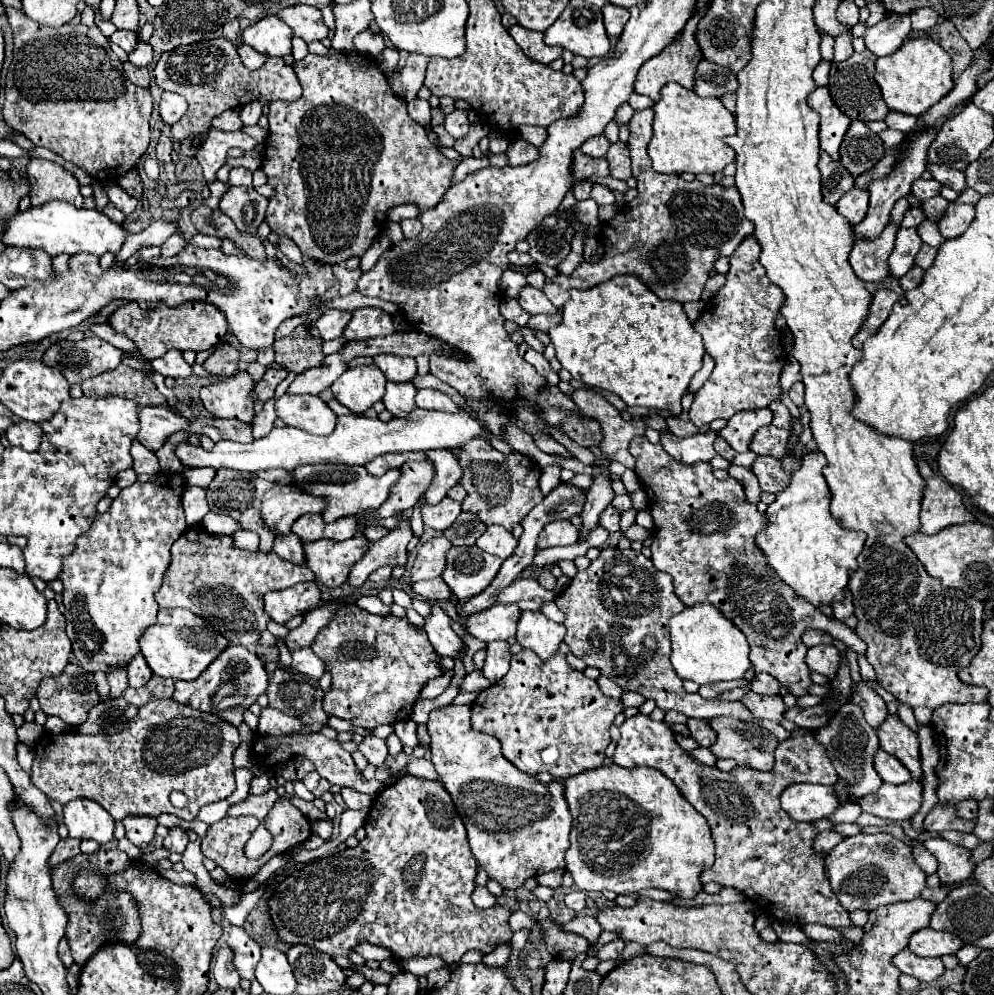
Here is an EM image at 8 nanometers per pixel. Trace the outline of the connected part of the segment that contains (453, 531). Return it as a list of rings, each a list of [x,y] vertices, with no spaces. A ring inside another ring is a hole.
[[[461,512],[457,520],[443,532],[453,546],[473,546],[481,534],[485,534],[487,526],[473,514]]]

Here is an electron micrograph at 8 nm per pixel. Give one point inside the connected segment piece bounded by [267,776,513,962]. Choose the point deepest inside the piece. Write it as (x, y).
(407, 885)

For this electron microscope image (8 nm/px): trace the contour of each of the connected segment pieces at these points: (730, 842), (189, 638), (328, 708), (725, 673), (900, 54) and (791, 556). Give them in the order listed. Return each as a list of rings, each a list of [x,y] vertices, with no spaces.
[[[637,714],[627,718],[621,726],[621,740],[617,744],[617,750],[613,754],[613,762],[623,766],[623,768],[633,768],[633,766],[649,766],[655,768],[659,772],[663,772],[667,778],[671,778],[675,782],[675,786],[679,788],[679,792],[685,796],[685,800],[707,818],[709,826],[711,826],[711,834],[715,840],[715,848],[717,848],[717,856],[715,856],[715,864],[713,868],[705,870],[701,874],[701,882],[719,882],[721,886],[731,886],[735,890],[739,890],[741,894],[745,894],[755,906],[759,906],[763,910],[763,914],[767,914],[773,920],[779,922],[791,922],[795,926],[807,926],[807,924],[821,924],[821,926],[829,926],[829,928],[849,928],[853,926],[849,912],[839,904],[835,892],[831,890],[831,884],[825,876],[825,854],[817,854],[813,844],[817,838],[817,828],[809,822],[797,822],[793,820],[779,802],[781,792],[797,782],[825,782],[825,784],[835,784],[837,782],[837,774],[833,764],[829,762],[829,758],[825,756],[825,748],[821,748],[821,744],[817,744],[813,740],[811,730],[797,730],[793,732],[793,736],[785,742],[781,742],[775,750],[775,768],[769,772],[761,772],[755,768],[745,768],[745,766],[737,766],[731,772],[721,772],[715,766],[705,766],[699,760],[693,760],[689,756],[689,752],[685,752],[673,732],[669,730],[669,726],[665,722],[653,722],[649,716],[645,714]]]
[[[161,608],[157,622],[145,630],[139,646],[153,674],[173,680],[195,680],[217,658],[217,652],[229,646],[229,642],[219,632],[209,630],[205,626],[205,620],[193,616],[193,612],[181,608]]]
[[[357,610],[351,620],[339,616],[335,618],[311,644],[313,652],[325,660],[327,668],[333,674],[331,690],[323,696],[323,710],[329,716],[339,716],[349,720],[355,726],[363,728],[377,728],[381,724],[397,724],[405,722],[413,714],[413,704],[417,702],[423,686],[427,680],[441,676],[441,656],[435,652],[433,644],[427,638],[427,632],[423,628],[413,626],[407,618],[397,618],[393,614],[389,616],[375,616],[369,612]]]
[[[697,604],[687,606],[683,612],[669,620],[671,630],[671,664],[683,680],[693,680],[697,684],[717,682],[717,680],[741,680],[749,670],[749,644],[743,632],[733,626],[715,606]]]
[[[911,38],[905,44],[883,58],[877,58],[875,80],[881,86],[883,100],[891,110],[919,116],[947,96],[953,88],[951,80],[951,56],[931,38]]]
[[[809,452],[801,458],[801,466],[799,470],[791,474],[789,486],[777,492],[775,502],[769,504],[765,512],[767,524],[757,534],[757,546],[761,546],[761,550],[765,552],[769,566],[781,576],[781,580],[785,580],[793,590],[797,590],[797,594],[801,594],[813,606],[831,604],[833,600],[843,598],[843,588],[849,582],[849,572],[857,568],[857,556],[861,554],[865,544],[865,532],[849,532],[837,526],[837,520],[833,520],[829,510],[829,504],[831,504],[829,486],[825,484],[825,478],[821,472],[823,466],[825,466],[823,452]]]

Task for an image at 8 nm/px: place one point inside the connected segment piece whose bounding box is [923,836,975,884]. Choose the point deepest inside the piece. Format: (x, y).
(954, 865)

